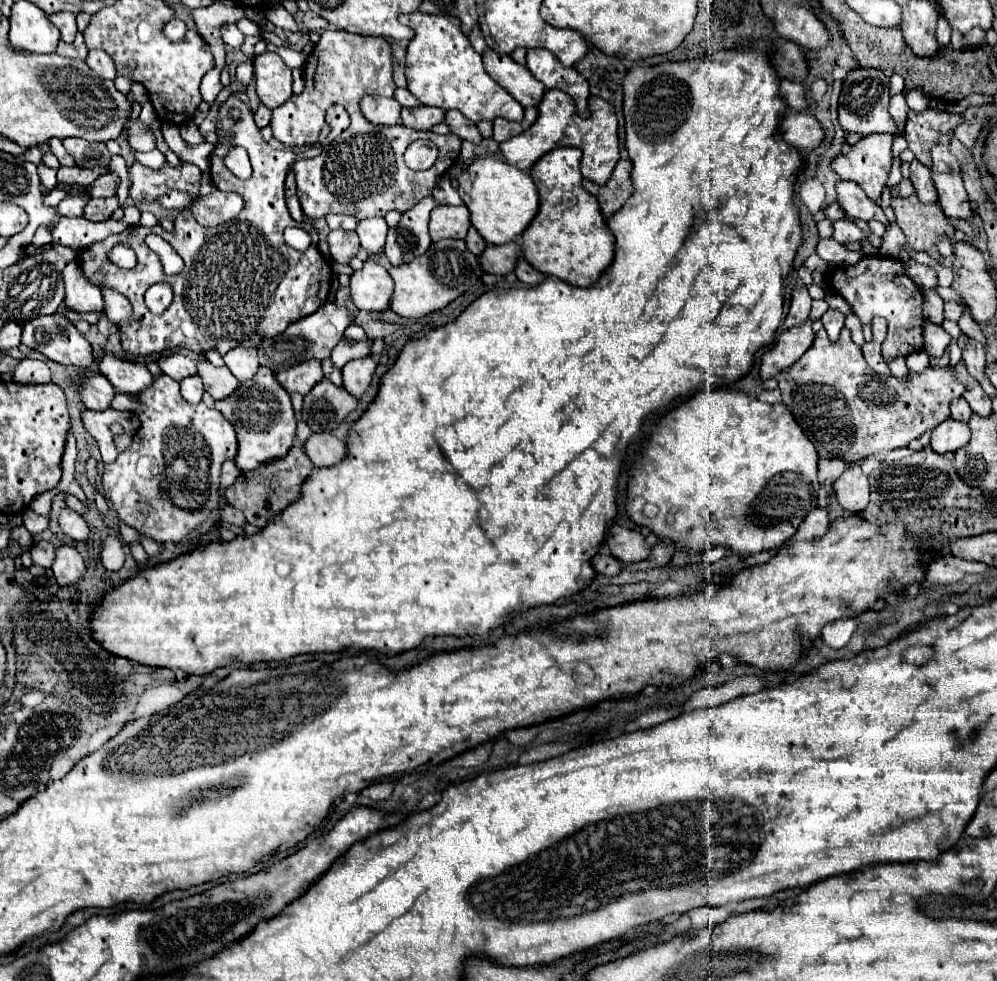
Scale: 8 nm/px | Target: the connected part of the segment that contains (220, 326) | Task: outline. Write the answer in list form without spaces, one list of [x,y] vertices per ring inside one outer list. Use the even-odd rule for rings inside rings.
[[[230,95],[220,107],[218,135],[222,137],[226,131],[234,133],[232,147],[244,147],[248,151],[254,169],[248,181],[236,179],[224,165],[224,157],[228,155],[230,145],[218,145],[210,155],[212,183],[221,191],[240,193],[244,199],[244,209],[238,217],[218,227],[204,227],[202,235],[202,225],[198,225],[192,213],[180,211],[174,219],[174,233],[164,231],[160,225],[154,225],[152,229],[134,225],[78,253],[78,265],[94,285],[102,289],[116,289],[132,303],[134,315],[130,327],[120,329],[122,349],[132,357],[162,355],[164,351],[170,351],[174,347],[186,347],[200,355],[208,351],[218,351],[220,355],[224,355],[234,347],[256,349],[262,339],[284,333],[290,323],[312,315],[328,299],[334,275],[332,267],[318,251],[318,233],[310,223],[296,223],[290,217],[284,201],[284,179],[290,171],[290,165],[298,157],[316,157],[322,147],[314,147],[310,151],[304,151],[302,155],[294,151],[272,149],[262,139],[252,111],[236,95]],[[232,109],[240,109],[238,121],[230,117]],[[296,225],[300,225],[312,237],[312,245],[306,251],[296,251],[284,243],[282,231]],[[148,233],[164,237],[184,259],[186,267],[180,275],[164,275],[158,255],[152,253],[152,249],[144,243]],[[114,245],[126,245],[136,253],[138,263],[134,269],[122,269],[108,259],[108,253]],[[98,269],[104,269],[106,273],[100,277],[96,275]],[[162,281],[170,283],[174,299],[162,315],[152,315],[144,305],[144,293],[150,285]]]

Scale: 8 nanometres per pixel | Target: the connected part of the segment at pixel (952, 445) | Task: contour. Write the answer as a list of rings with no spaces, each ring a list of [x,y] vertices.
[[[948,419],[944,423],[940,423],[930,437],[930,447],[944,455],[944,453],[954,453],[956,449],[964,447],[970,441],[970,429],[966,423]]]

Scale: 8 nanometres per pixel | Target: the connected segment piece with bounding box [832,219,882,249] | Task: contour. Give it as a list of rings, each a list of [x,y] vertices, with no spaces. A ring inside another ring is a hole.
[[[844,219],[844,221],[836,221],[834,223],[834,235],[832,235],[838,243],[842,243],[842,245],[846,245],[846,243],[852,243],[852,241],[868,241],[868,243],[872,243],[876,249],[880,247],[880,237],[878,235],[874,235],[874,233],[868,233],[868,231],[862,231],[862,229],[858,229],[852,221],[848,221],[848,219]]]

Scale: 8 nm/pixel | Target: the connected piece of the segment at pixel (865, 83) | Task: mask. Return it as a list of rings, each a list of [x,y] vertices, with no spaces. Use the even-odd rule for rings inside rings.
[[[854,69],[848,73],[844,81],[844,89],[840,93],[840,107],[838,107],[838,121],[840,127],[848,133],[870,135],[870,133],[890,133],[896,135],[898,127],[888,111],[890,103],[890,79],[878,73],[876,69]]]

